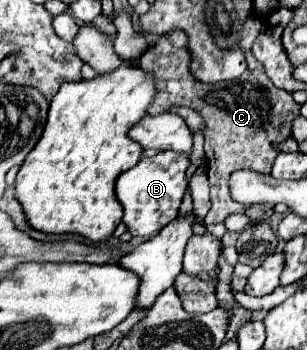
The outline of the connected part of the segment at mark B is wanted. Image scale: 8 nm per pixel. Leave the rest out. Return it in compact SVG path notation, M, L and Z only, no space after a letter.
M168 150L158 152L152 158L142 156L142 160L134 168L120 174L120 178L116 180L116 198L124 210L122 222L128 226L132 236L152 236L178 216L182 196L188 186L186 180L188 166L190 158L186 154Z

